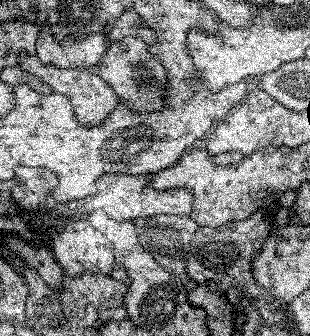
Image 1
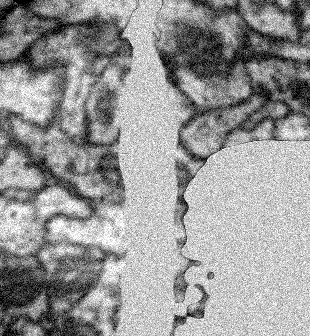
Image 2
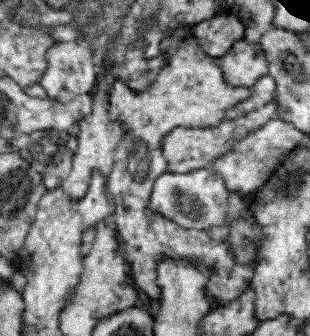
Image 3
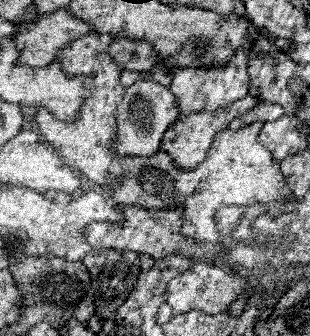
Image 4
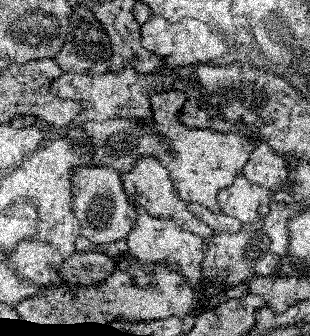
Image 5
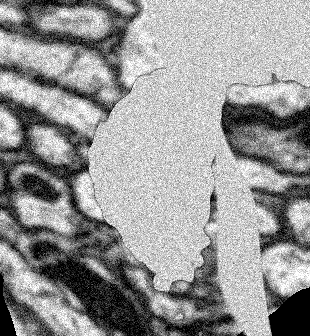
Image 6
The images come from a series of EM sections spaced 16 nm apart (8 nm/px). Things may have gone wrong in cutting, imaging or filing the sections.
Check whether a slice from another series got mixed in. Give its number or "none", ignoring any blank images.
6

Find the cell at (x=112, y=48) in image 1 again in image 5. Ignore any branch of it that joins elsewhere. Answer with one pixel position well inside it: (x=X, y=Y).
(x=106, y=215)

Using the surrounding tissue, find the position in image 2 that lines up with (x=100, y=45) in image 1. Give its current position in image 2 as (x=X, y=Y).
(x=182, y=82)

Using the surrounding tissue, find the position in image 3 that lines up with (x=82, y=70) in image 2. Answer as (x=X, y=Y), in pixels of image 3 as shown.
(x=213, y=246)

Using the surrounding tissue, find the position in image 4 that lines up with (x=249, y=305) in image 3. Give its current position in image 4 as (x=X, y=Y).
(x=78, y=23)

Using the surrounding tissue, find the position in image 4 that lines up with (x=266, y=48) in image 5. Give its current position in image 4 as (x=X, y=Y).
(x=292, y=291)

